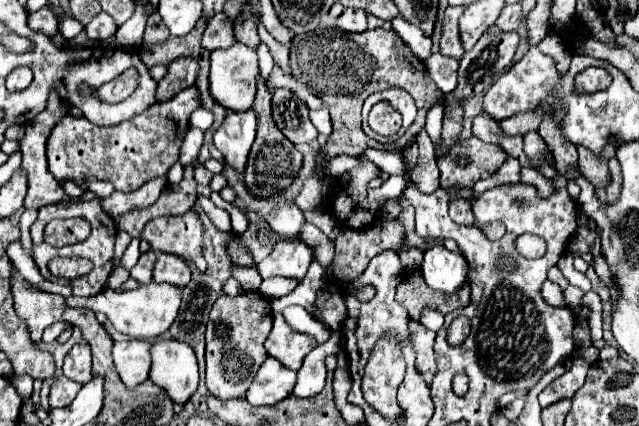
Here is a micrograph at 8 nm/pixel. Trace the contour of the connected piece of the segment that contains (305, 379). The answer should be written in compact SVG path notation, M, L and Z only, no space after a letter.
M334 332L332 338L320 346L316 346L304 360L302 368L298 370L298 382L294 386L294 396L298 398L310 398L322 392L324 380L326 380L326 356L342 350L340 332Z

